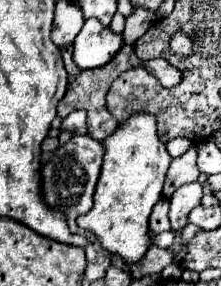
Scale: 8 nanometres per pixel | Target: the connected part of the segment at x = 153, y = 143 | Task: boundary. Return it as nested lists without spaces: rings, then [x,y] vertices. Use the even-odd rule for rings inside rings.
[[[150,113],[130,115],[100,143],[106,151],[102,157],[100,179],[96,183],[94,207],[84,217],[78,217],[76,223],[78,227],[92,231],[108,253],[120,255],[130,265],[140,261],[150,245],[148,217],[156,201],[162,197],[162,185],[172,157],[158,139],[158,121]]]

